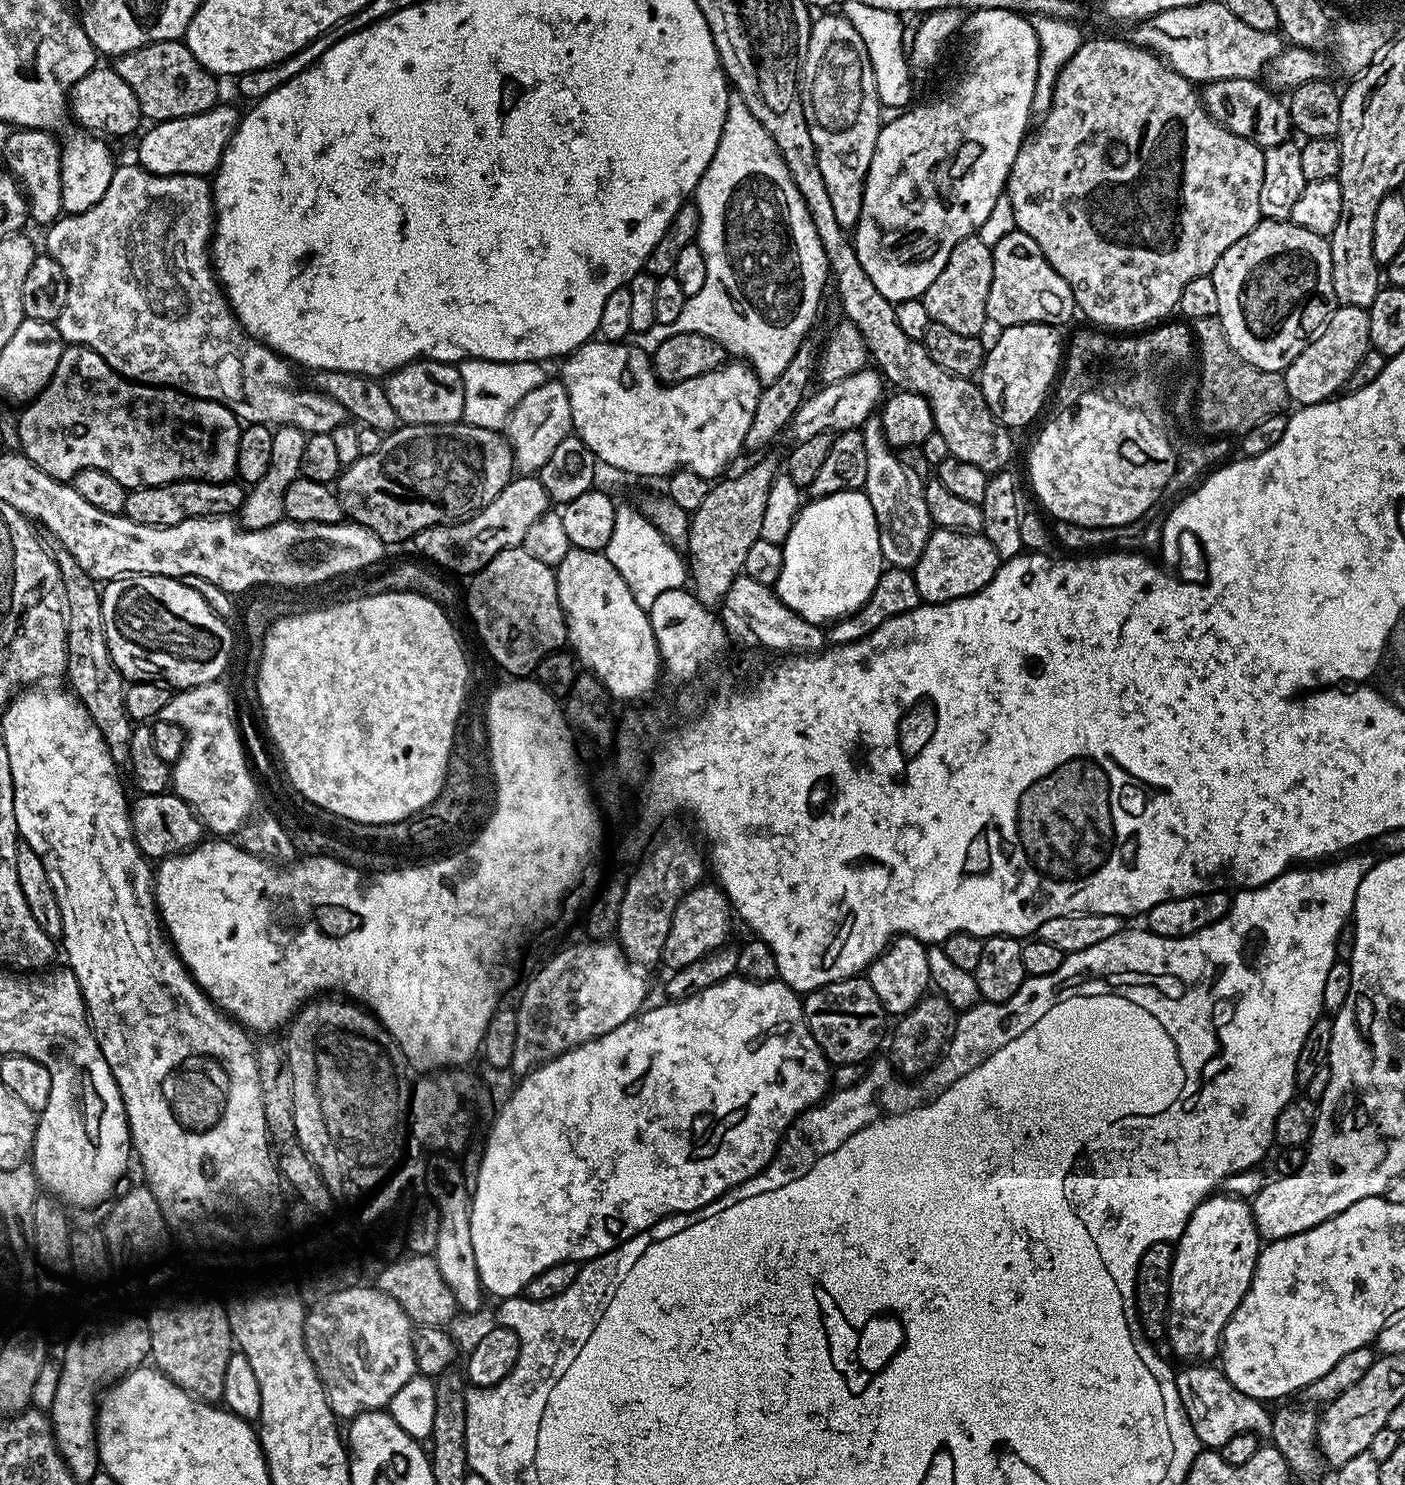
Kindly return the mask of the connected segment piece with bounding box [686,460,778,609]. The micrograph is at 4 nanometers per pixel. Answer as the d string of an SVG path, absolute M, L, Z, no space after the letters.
M760 460L753 468L748 468L737 476L729 475L713 483L702 506L691 513L686 541L686 549L692 554L688 560L690 584L696 597L707 608L715 609L716 604L723 605L731 584L743 573L746 553L760 539L766 502L777 475L778 469L774 461Z

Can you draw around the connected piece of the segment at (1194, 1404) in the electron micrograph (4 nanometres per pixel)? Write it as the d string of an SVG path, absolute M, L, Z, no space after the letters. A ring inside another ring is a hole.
M1193 1363L1184 1366L1176 1378L1179 1403L1192 1424L1195 1436L1203 1447L1210 1450L1223 1449L1232 1438L1244 1432L1256 1432L1264 1438L1272 1435L1272 1416L1261 1401L1242 1393L1212 1364Z

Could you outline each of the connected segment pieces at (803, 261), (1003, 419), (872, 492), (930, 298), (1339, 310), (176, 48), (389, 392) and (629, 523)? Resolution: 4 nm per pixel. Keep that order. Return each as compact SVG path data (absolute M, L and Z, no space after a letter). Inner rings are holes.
M733 95L728 102L726 122L722 130L722 138L718 142L718 150L702 178L698 182L694 193L696 208L700 211L700 237L698 243L702 254L706 258L705 284L697 294L689 296L682 313L676 322L668 326L669 335L678 333L700 333L714 338L723 346L727 353L736 358L743 358L753 369L761 381L767 382L778 378L786 366L790 366L790 358L798 350L799 341L809 335L812 319L820 308L820 295L824 292L824 283L829 283L830 273L826 254L823 252L822 242L819 241L818 231L815 230L807 204L800 197L788 172L784 160L777 151L776 144L766 134L766 130L750 114L750 110L742 102L742 98ZM756 172L756 176L748 176L744 180L744 188L740 188L740 196L736 196L736 220L744 220L736 232L732 232L732 240L740 236L740 252L748 252L744 256L744 284L748 284L748 292L752 292L752 300L756 300L756 308L760 308L762 316L758 316L740 296L735 285L734 272L729 261L726 260L724 248L721 247L723 232L722 218L724 216L725 201L732 192L732 187L747 173Z
M1015 324L1009 328L1000 328L1000 337L996 340L996 348L1001 352L1000 360L996 360L987 369L988 381L983 381L982 387L986 402L1000 423L1009 430L1024 428L1044 408L1044 403L1050 400L1050 393L1058 380L1062 368L1062 342L1055 327L1050 324Z
M879 419L865 420L862 431L866 442L866 482L862 491L868 495L870 506L874 506L882 558L887 567L911 570L918 558L922 558L922 550L926 550L926 542L934 527L924 493L925 481L896 457L899 455L884 436Z
M968 234L965 240L956 240L950 249L950 258L944 260L942 270L934 282L924 291L922 311L933 324L947 326L958 334L980 336L984 324L989 323L986 314L986 298L990 294L990 282L994 278L992 249L982 242L979 235Z
M1349 304L1333 308L1324 327L1309 340L1302 354L1298 354L1298 358L1294 358L1294 362L1290 362L1290 366L1282 373L1289 401L1293 405L1303 406L1333 399L1347 385L1350 374L1358 370L1358 362L1362 362L1370 350L1369 338L1370 318L1365 309Z
M163 40L148 44L119 57L114 64L116 72L134 90L138 98L140 115L145 121L177 120L194 114L209 112L218 103L217 77L206 71L194 58L187 43Z
M423 358L412 360L388 373L382 383L390 406L394 406L397 421L404 424L459 424L464 420L466 390L455 363Z
M623 502L617 505L614 531L604 553L610 562L614 563L618 572L622 574L623 580L630 587L630 592L634 594L635 601L644 609L650 610L659 594L665 593L666 590L681 588L687 583L688 566L685 557L682 558L679 552L680 550L662 535L639 507L634 508L628 504L623 504Z

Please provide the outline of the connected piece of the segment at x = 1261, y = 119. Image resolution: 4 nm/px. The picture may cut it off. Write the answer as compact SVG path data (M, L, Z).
M1256 78L1209 80L1202 88L1204 108L1230 134L1238 134L1238 138L1246 138L1262 149L1289 143L1291 136L1288 135L1293 135L1294 129L1288 105L1276 97L1279 95L1271 87L1260 82Z

